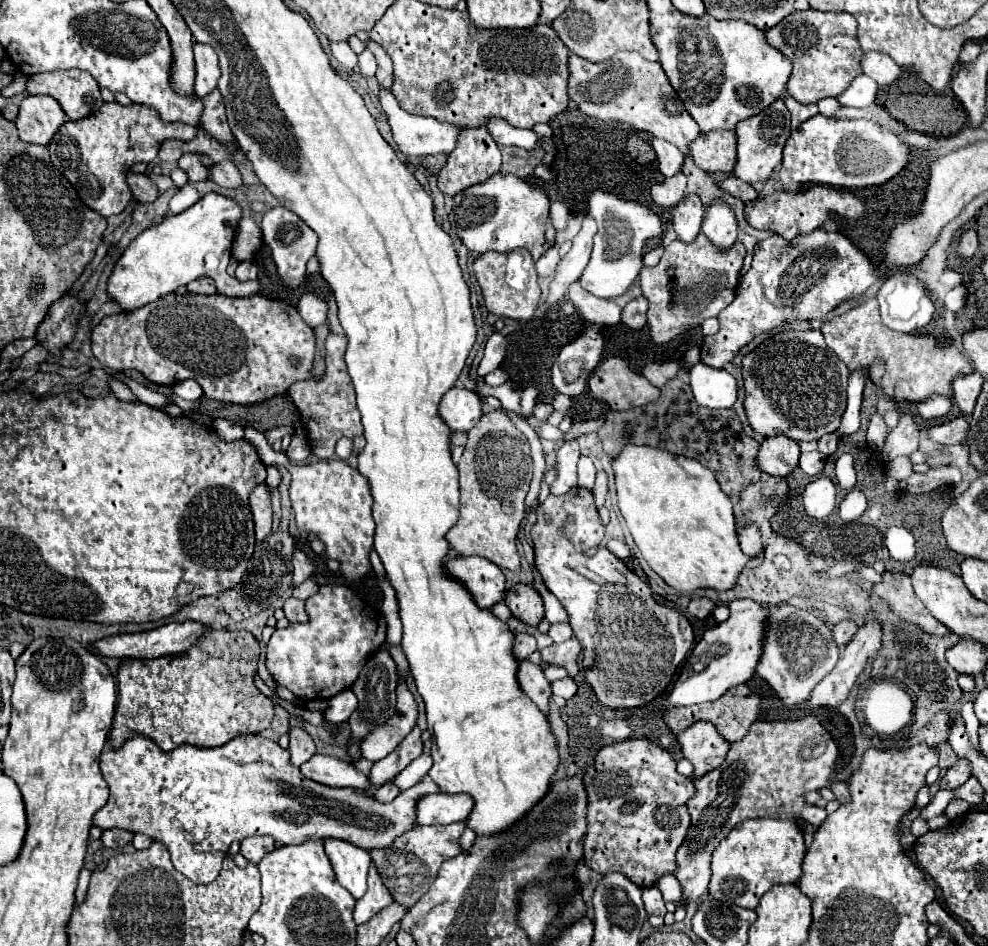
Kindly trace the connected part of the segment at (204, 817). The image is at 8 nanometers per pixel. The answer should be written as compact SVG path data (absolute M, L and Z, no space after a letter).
M259 734L237 736L219 748L197 748L183 744L167 754L159 750L149 738L135 736L129 738L123 748L109 748L101 754L101 772L109 784L111 796L107 804L95 814L93 824L101 830L123 828L133 834L145 834L163 842L169 848L173 866L195 884L209 884L217 878L231 842L257 834L269 834L279 844L303 844L307 840L339 838L363 850L389 848L395 838L415 828L413 802L425 794L437 792L437 786L429 776L425 776L417 786L403 790L393 802L387 804L381 804L373 796L361 794L357 790L321 786L319 782L307 780L301 770L289 762L287 750Z

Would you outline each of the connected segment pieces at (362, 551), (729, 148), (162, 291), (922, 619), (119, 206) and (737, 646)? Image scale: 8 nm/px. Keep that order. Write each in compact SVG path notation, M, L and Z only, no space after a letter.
M333 458L319 460L309 466L289 464L287 468L293 476L289 492L291 492L291 502L293 502L295 520L297 520L299 530L315 534L321 542L325 542L327 558L335 558L341 562L341 574L345 580L349 580L349 582L365 580L369 576L369 572L373 570L369 564L369 552L373 550L373 532L375 532L375 522L371 516L373 498L371 498L367 480L355 468L351 468L347 462L333 460Z
M717 130L709 134L699 134L689 144L689 154L693 162L705 172L731 174L737 162L737 138L733 130Z
M205 194L189 210L167 216L161 224L141 232L115 262L107 280L107 294L123 312L133 312L157 298L171 294L177 286L187 286L199 276L215 278L217 292L225 296L253 296L259 292L258 280L240 282L225 272L229 264L229 248L241 218L241 208L225 196Z
M883 572L883 582L875 584L871 594L881 596L883 600L887 600L891 610L895 614L899 614L903 620L915 622L923 630L927 630L935 636L943 636L943 634L949 632L941 622L937 622L929 614L929 610L923 606L923 602L915 596L913 586L911 586L911 578L907 574Z
M105 102L97 114L79 118L77 122L65 120L61 130L49 142L51 162L75 186L81 200L105 218L121 214L131 202L131 190L125 182L123 170L135 162L151 162L157 158L159 146L167 138L193 140L195 126L183 122L163 122L161 116L149 106L121 106L119 102Z
M733 600L729 604L729 610L731 614L725 622L705 630L703 638L687 658L683 672L675 682L675 688L667 698L661 700L659 712L665 712L669 704L687 706L687 704L717 700L729 688L737 684L745 684L755 674L757 662L761 658L761 650L763 650L769 610L765 610L759 602L753 602L753 600Z

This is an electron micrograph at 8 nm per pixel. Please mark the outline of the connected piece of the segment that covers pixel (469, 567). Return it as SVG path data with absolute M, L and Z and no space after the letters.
M481 556L447 558L445 572L459 580L469 590L469 594L473 594L473 600L481 608L491 608L505 596L503 570Z

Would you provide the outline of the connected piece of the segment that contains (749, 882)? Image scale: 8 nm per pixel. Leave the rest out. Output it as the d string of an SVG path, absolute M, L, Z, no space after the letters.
M759 818L759 820L745 820L737 824L729 836L717 846L711 860L711 882L709 882L709 896L715 900L727 900L743 908L755 910L759 898L775 884L797 884L801 876L801 864L805 856L805 838L803 830L793 820L783 818Z

